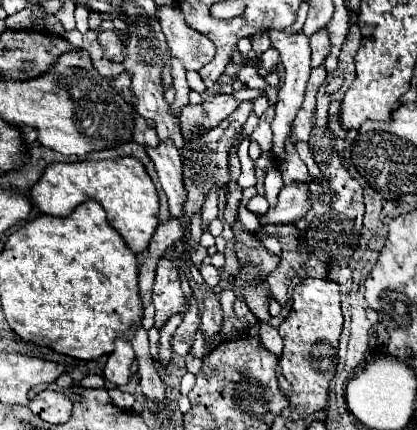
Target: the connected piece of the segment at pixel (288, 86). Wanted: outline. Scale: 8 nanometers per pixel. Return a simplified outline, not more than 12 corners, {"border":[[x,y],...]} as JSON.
{"border":[[276,33],[272,47],[286,67],[272,121],[274,155],[302,105],[310,77],[310,37]]}

